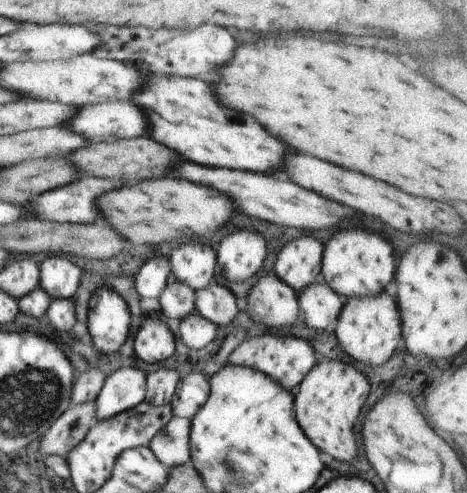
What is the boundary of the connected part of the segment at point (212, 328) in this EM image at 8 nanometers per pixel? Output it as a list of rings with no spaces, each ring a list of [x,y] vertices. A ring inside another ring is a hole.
[[[194,312],[185,316],[180,323],[180,338],[190,349],[197,351],[210,344],[216,337],[220,327]]]

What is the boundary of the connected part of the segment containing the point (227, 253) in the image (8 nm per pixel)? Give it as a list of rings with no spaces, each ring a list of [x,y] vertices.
[[[240,228],[220,240],[217,263],[228,280],[241,282],[254,276],[266,258],[266,240],[254,230]]]

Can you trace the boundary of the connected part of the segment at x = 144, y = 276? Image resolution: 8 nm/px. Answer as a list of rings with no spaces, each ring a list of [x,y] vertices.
[[[156,255],[148,260],[136,274],[135,287],[141,298],[159,298],[172,279],[171,262],[168,256]]]

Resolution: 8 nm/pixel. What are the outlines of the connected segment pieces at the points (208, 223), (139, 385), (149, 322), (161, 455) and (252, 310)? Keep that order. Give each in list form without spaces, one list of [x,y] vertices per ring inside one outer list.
[[[155,178],[141,180],[132,186],[106,192],[96,198],[100,219],[104,219],[129,244],[148,244],[155,248],[166,241],[178,238],[208,236],[226,224],[237,210],[235,203],[216,189],[190,184],[176,178]]]
[[[135,366],[122,367],[116,372],[112,372],[105,378],[104,386],[98,393],[95,404],[97,406],[97,420],[101,421],[112,418],[116,414],[134,408],[145,400],[147,385],[147,374]]]
[[[160,310],[146,314],[135,336],[135,355],[148,364],[162,362],[174,354],[174,333],[161,317]]]
[[[173,416],[151,438],[148,446],[163,463],[171,467],[190,465],[193,460],[190,454],[191,421],[186,417]]]
[[[273,271],[259,278],[241,307],[243,305],[249,317],[265,328],[284,328],[294,324],[301,309],[298,292],[281,281]]]

